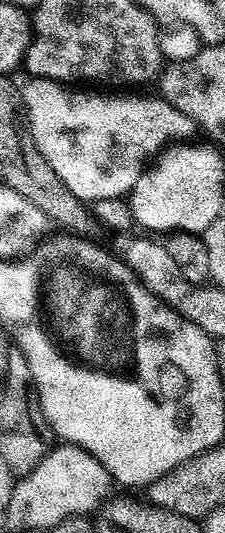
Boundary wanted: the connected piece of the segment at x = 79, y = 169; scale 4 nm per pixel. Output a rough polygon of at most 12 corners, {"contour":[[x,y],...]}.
{"contour":[[32,78],[27,130],[83,202],[127,197],[190,124],[156,94]]}

